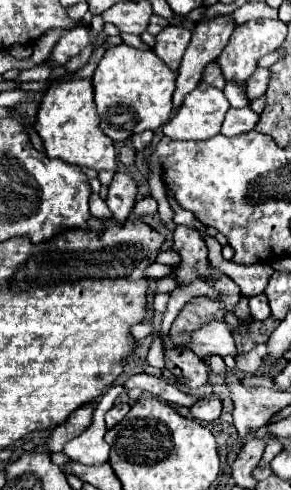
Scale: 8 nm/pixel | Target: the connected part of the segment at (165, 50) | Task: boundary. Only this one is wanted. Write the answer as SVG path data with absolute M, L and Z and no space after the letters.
M169 24L161 34L157 34L157 44L153 50L173 72L177 72L189 40L191 32L187 28Z

